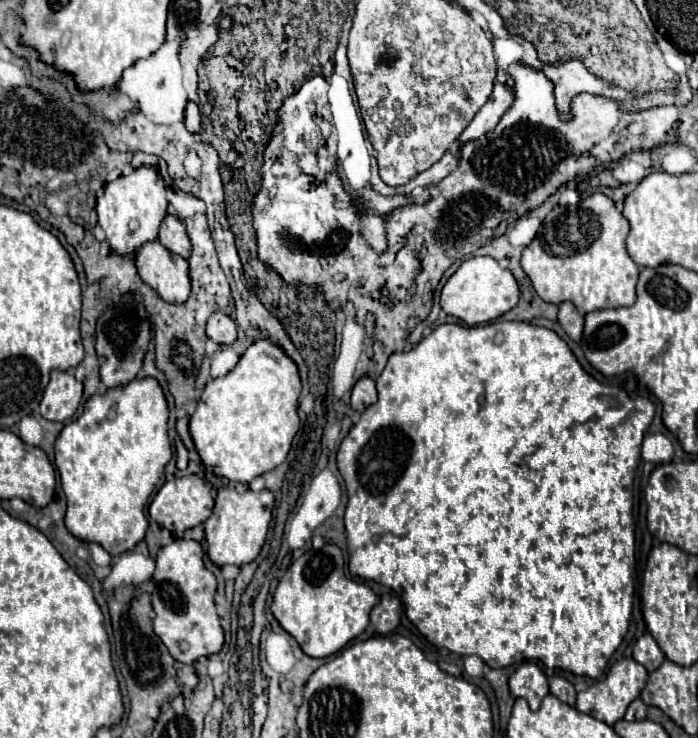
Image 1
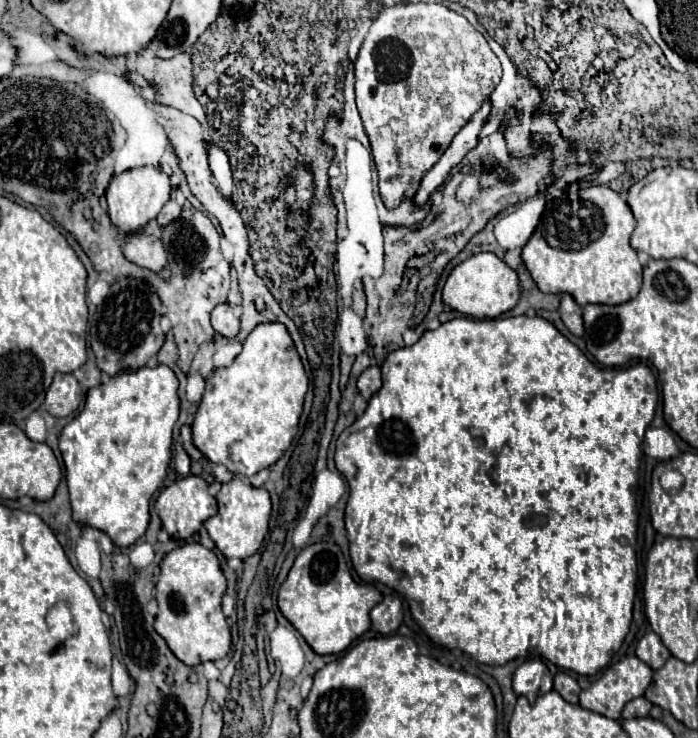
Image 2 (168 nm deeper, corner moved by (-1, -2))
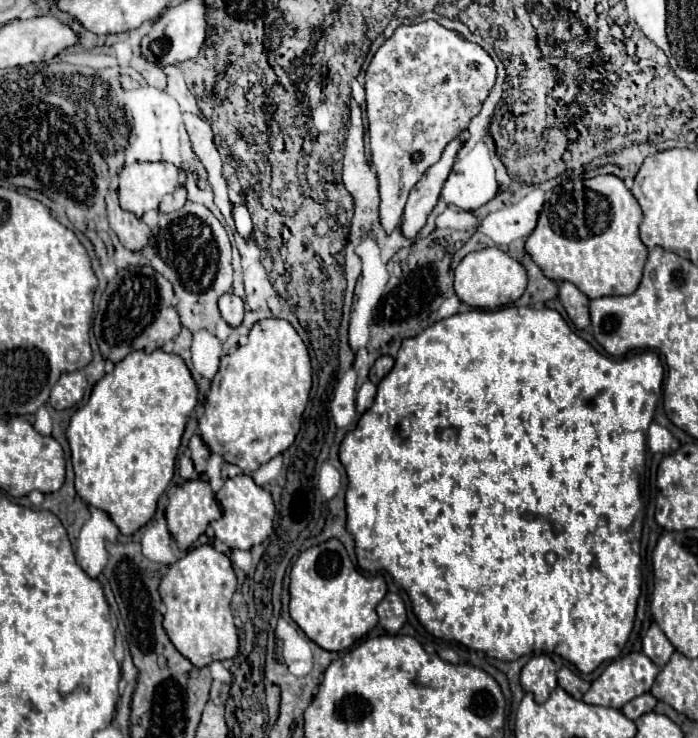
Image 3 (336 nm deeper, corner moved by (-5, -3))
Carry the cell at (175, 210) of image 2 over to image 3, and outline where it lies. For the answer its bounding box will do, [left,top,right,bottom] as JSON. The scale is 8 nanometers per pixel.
[159,186,187,214]

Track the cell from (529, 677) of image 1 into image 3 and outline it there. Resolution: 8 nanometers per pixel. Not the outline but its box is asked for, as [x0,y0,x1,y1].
[521,654,557,704]

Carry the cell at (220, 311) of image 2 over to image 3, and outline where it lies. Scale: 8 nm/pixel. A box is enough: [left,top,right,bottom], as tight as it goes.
[219,294,243,328]

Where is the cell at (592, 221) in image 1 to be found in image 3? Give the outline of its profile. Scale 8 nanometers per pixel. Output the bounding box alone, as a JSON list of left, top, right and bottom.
[525,176,647,300]

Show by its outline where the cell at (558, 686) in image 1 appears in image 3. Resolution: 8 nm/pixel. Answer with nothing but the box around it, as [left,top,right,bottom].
[557,668,589,700]

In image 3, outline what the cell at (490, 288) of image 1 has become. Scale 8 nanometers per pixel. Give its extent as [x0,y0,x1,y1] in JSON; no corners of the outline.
[455,248,527,310]

